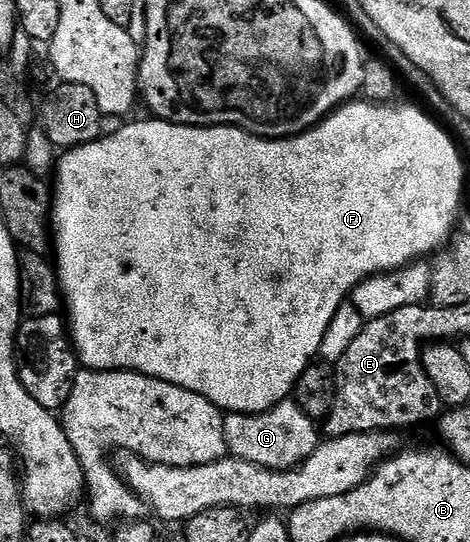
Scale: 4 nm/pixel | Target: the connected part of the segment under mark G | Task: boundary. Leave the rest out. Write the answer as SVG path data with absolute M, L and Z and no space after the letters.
M290 399L281 401L277 408L269 409L266 413L228 414L225 417L225 438L228 452L238 461L255 463L268 469L296 469L316 452L319 444L319 425L301 410L296 400Z

